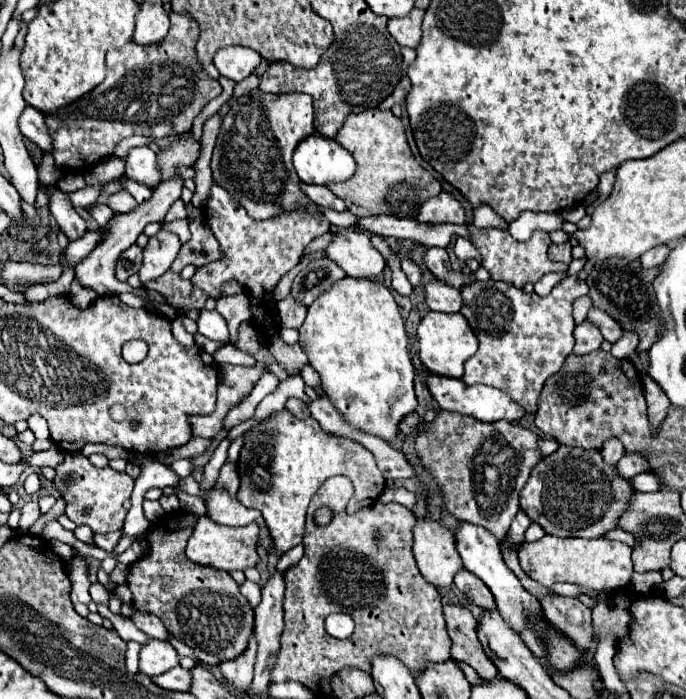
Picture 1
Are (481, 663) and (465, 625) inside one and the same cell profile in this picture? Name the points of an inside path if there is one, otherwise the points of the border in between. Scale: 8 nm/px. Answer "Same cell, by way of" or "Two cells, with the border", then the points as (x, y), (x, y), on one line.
Same cell, by way of (473, 644)

